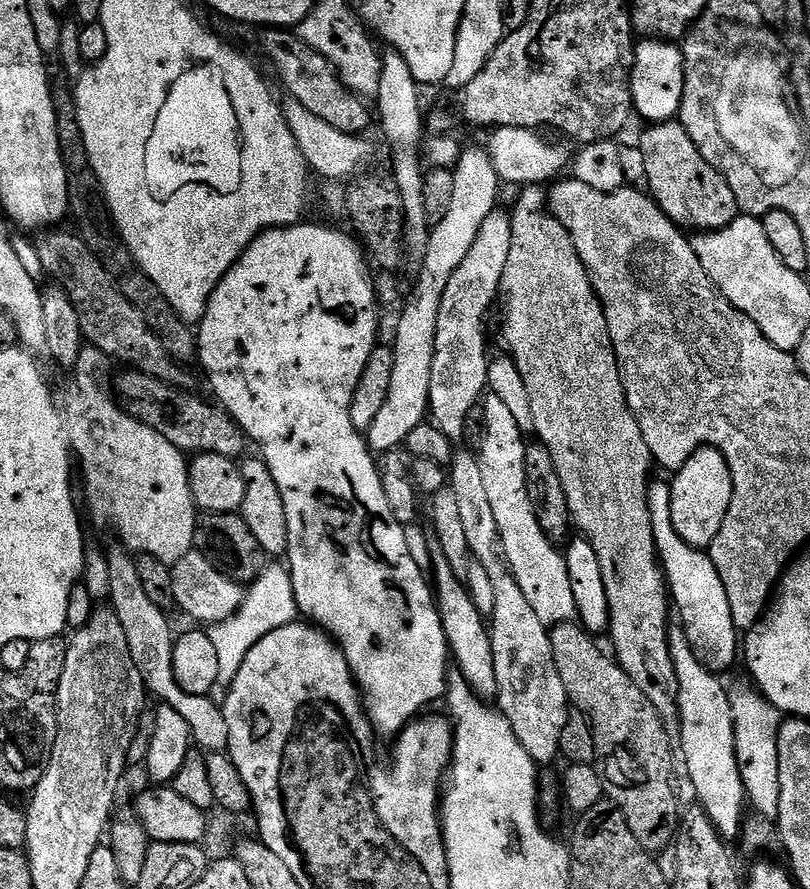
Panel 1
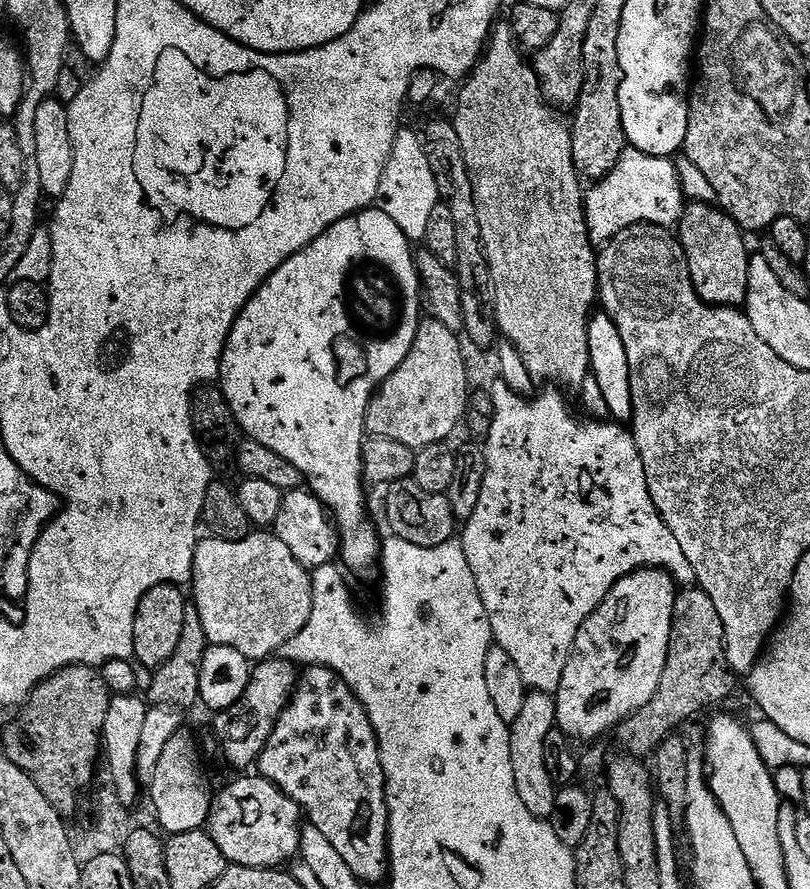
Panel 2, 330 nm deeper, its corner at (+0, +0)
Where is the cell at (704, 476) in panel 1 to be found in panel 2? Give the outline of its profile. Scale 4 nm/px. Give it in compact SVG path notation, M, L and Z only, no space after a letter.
M639 568L637 572L626 574L614 585L610 594L606 594L606 598L598 606L598 610L594 610L594 614L590 614L590 618L586 618L586 622L582 622L582 626L578 630L578 638L574 638L574 646L570 658L566 662L566 670L562 670L562 682L554 693L556 728L559 731L565 732L569 738L576 742L581 742L580 740L596 742L599 736L604 736L607 732L609 735L625 718L633 716L638 710L642 710L650 702L650 698L654 698L654 694L658 690L658 682L662 678L662 670L666 666L666 654L670 646L670 626L674 618L674 602L677 591L678 585L669 572L665 572L662 568Z

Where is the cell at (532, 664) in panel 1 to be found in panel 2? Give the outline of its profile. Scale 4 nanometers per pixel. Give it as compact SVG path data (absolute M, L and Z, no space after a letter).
M529 691L522 714L510 726L510 762L514 766L514 786L518 786L518 798L530 814L550 818L554 814L558 785L546 770L546 737L556 728L556 701L549 693Z

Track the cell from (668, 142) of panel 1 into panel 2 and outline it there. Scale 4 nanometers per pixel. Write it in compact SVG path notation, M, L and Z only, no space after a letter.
M689 203L684 210L684 217L678 225L678 239L684 247L684 257L690 270L692 285L701 300L717 308L735 308L748 299L748 261L750 251L745 233L736 225L735 220L716 204Z

